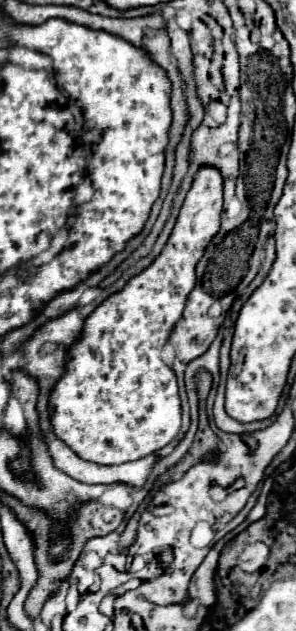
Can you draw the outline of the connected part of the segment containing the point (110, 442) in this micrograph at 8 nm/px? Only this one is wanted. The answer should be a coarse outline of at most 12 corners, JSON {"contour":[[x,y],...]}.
{"contour":[[202,165],[162,253],[86,317],[50,393],[84,461],[178,435],[160,351],[220,229]]}

